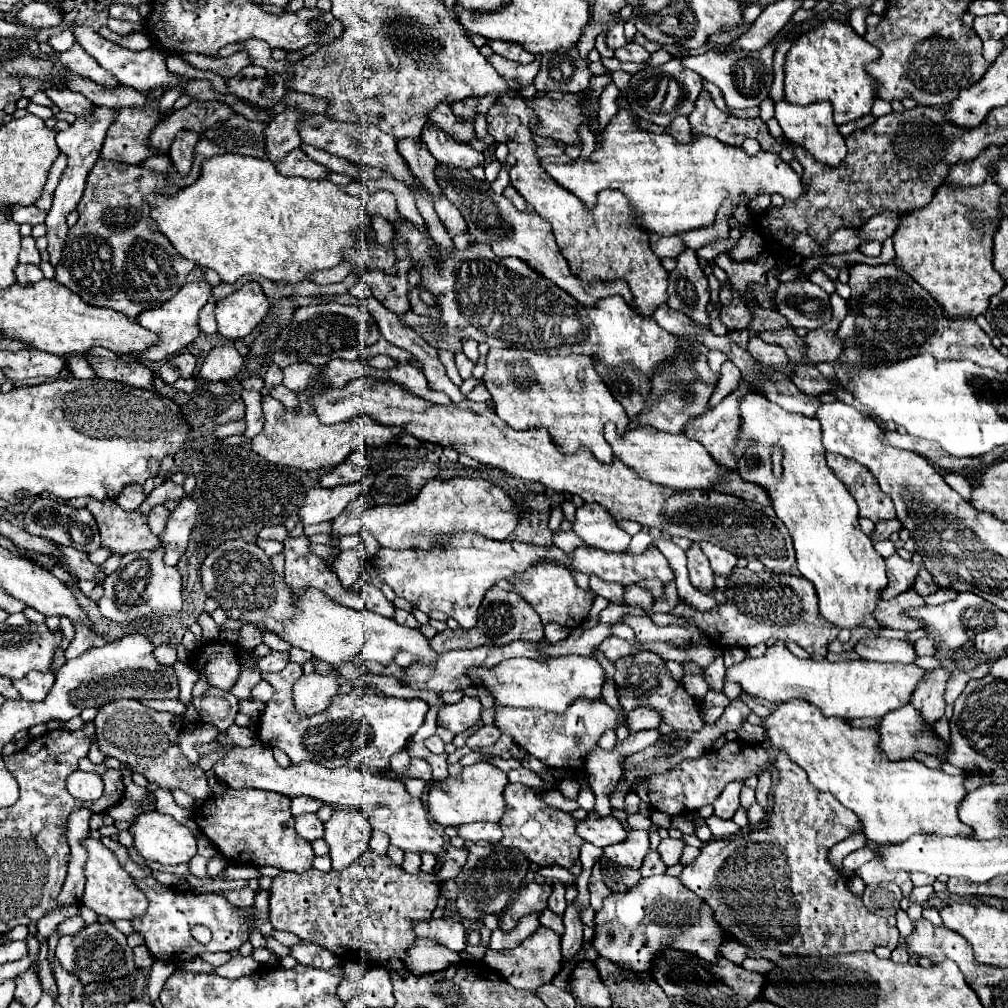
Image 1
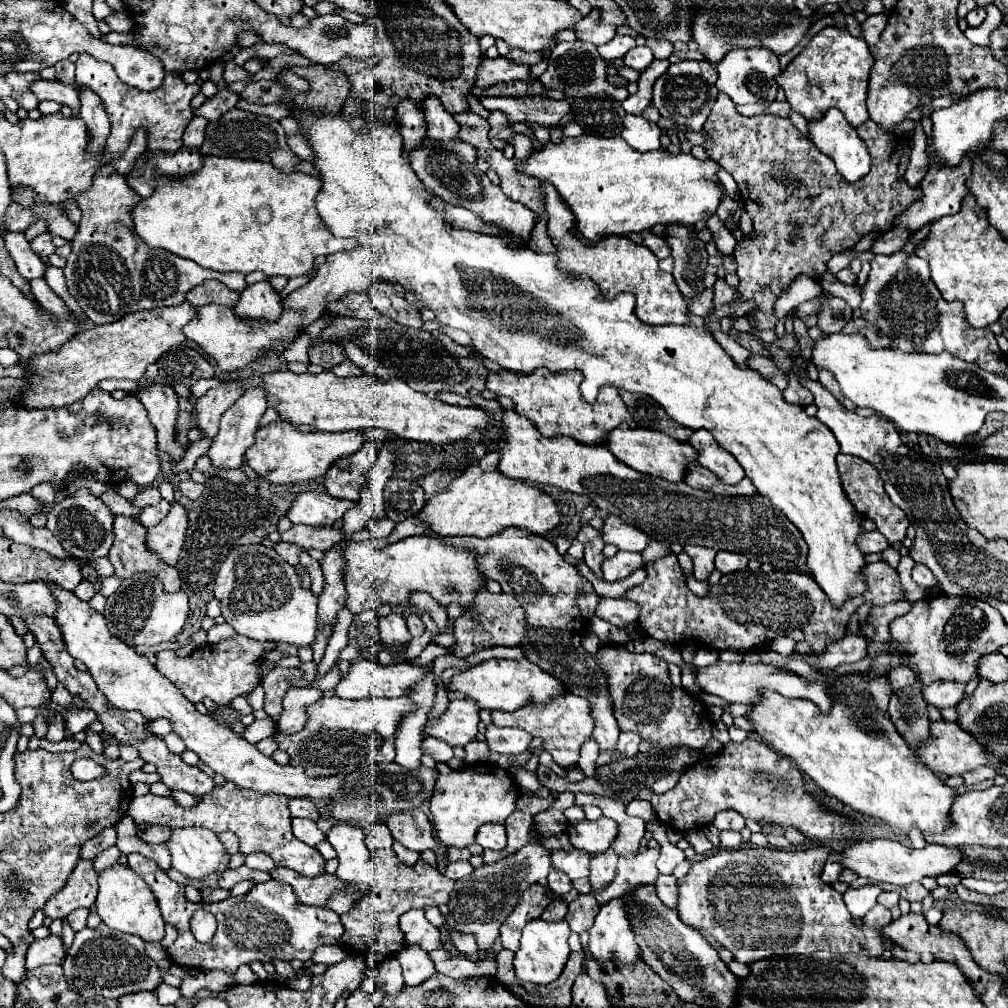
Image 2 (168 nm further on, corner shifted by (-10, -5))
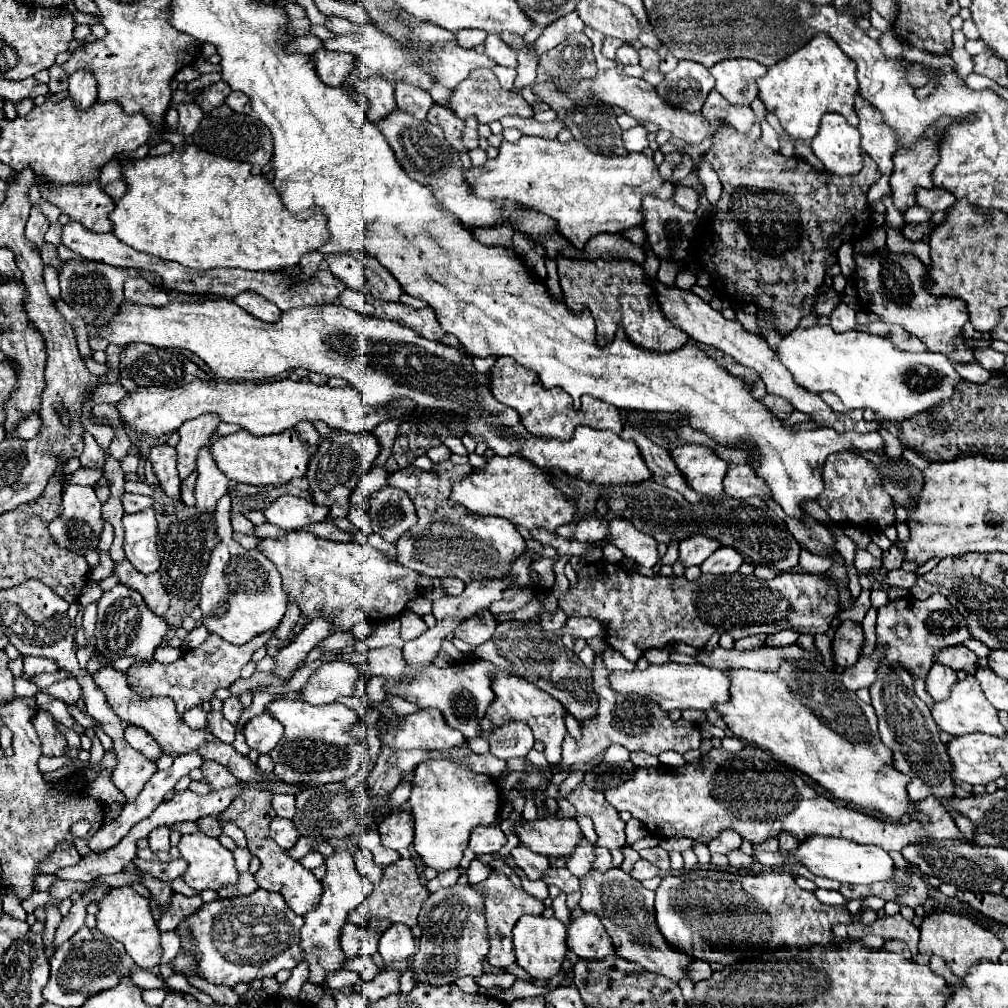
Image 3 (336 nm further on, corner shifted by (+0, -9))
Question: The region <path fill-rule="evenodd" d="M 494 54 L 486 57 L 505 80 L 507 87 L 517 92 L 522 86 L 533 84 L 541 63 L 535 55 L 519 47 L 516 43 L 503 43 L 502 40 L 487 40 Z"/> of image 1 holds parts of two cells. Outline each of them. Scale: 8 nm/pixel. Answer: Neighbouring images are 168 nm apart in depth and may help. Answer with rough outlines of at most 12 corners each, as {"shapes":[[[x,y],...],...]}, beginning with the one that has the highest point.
{"shapes":[[[487,40],[493,52],[502,59],[527,64],[535,55],[516,43]],[[494,53],[486,57],[517,92],[533,84],[541,63],[535,59],[527,64],[502,59]]]}

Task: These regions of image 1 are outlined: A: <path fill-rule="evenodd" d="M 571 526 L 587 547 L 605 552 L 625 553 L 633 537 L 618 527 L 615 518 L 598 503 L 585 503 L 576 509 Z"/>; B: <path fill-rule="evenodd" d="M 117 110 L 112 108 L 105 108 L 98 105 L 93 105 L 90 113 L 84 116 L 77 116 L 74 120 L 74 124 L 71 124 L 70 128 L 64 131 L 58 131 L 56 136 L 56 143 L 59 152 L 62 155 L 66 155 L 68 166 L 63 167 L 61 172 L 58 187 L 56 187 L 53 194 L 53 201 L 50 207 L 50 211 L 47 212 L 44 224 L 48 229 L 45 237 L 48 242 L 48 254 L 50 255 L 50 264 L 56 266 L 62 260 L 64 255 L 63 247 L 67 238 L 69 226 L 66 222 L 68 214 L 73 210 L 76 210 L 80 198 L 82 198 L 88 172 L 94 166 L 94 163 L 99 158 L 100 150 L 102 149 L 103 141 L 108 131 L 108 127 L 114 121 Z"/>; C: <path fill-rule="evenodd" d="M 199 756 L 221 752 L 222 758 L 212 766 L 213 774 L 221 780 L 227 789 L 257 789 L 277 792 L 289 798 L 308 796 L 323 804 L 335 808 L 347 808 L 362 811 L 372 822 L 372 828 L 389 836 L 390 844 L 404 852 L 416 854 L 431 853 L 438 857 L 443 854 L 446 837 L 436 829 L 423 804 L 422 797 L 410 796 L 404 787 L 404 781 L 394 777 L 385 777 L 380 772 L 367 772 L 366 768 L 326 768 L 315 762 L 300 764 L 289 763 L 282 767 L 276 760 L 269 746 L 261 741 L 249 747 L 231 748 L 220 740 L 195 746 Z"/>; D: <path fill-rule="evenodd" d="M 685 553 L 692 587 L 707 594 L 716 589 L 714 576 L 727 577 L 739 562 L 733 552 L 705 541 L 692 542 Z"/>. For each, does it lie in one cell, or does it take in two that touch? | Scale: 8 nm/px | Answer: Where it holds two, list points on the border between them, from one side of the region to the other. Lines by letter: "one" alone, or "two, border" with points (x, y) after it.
A: one
B: one
C: one
D: two, border (700, 543), (701, 552), (715, 574)

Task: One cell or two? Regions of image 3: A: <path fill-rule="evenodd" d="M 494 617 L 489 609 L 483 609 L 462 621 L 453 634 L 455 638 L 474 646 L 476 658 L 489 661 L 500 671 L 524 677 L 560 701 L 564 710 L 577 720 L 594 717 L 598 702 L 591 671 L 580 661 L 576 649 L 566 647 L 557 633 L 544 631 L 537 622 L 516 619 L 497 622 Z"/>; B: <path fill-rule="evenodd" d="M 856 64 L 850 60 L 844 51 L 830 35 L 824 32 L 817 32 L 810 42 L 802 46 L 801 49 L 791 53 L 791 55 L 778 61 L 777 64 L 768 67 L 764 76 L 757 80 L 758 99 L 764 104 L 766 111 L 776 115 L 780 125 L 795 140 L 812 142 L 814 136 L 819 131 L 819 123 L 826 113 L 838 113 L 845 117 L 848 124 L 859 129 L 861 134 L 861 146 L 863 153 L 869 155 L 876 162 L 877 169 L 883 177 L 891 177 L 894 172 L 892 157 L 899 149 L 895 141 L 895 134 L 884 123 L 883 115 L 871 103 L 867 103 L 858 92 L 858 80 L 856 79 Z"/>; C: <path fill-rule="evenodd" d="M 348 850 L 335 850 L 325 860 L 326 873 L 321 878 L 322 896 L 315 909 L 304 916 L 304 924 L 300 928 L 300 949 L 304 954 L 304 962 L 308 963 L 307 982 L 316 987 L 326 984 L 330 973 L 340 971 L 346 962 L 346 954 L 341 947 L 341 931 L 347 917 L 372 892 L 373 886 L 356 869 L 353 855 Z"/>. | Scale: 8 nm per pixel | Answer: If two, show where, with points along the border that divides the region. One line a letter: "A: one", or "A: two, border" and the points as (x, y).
A: two, border (498, 622), (493, 635), (474, 648)
B: two, border (857, 94), (854, 97), (854, 111), (858, 120), (857, 127)
C: one

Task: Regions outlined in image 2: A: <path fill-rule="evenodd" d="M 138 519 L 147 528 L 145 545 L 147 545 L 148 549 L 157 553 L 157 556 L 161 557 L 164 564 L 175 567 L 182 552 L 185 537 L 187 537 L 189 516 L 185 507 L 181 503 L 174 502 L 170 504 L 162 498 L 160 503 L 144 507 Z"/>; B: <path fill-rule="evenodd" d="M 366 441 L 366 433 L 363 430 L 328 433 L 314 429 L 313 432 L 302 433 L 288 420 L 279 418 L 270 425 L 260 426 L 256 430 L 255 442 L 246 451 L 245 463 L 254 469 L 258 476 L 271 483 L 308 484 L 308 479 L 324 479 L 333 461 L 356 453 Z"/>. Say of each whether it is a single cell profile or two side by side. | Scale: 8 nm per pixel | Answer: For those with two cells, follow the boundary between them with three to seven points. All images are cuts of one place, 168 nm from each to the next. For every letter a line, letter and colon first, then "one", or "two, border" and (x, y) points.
A: two, border (171, 504), (165, 517), (147, 528)
B: one

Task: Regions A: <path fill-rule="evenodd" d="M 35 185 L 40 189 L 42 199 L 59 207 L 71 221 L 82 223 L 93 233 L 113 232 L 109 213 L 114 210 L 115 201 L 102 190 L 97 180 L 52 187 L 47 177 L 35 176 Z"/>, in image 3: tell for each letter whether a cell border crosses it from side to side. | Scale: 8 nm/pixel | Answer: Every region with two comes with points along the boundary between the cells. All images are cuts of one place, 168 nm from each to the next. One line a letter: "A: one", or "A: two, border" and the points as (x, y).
A: one

